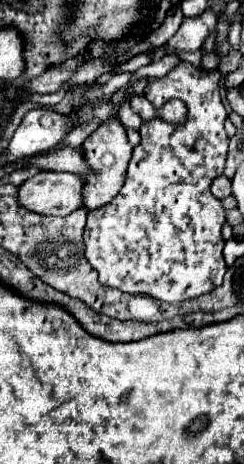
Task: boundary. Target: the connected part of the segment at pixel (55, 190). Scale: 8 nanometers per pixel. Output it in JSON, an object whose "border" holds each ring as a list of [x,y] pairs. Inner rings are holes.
{"border":[[[37,172],[19,186],[19,204],[43,216],[67,216],[83,206],[83,180],[71,172]]]}

